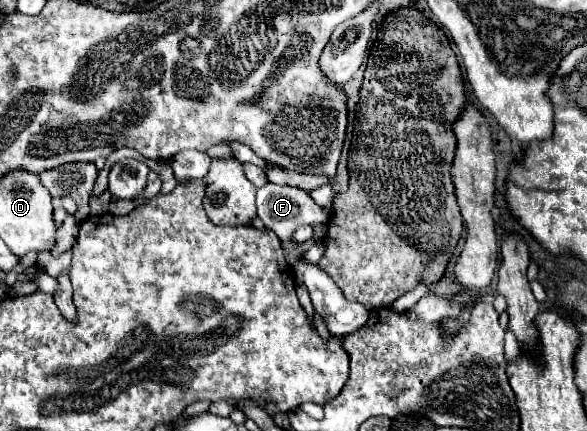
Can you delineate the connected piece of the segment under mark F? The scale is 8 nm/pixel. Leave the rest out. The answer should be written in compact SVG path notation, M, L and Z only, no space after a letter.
M266 183L256 193L256 215L262 219L262 223L272 229L282 241L288 241L292 235L292 229L296 225L322 225L328 223L328 213L314 203L314 199L308 195L308 191L300 187L290 185L272 185Z

